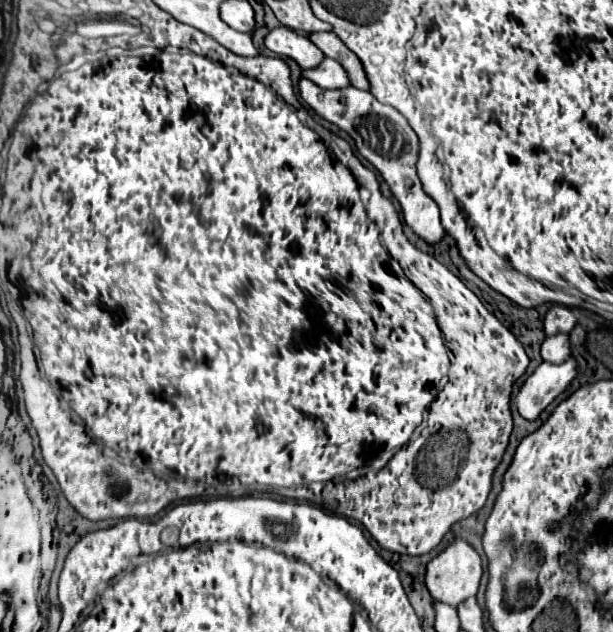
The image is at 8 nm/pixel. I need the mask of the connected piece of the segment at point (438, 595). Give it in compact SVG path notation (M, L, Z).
M455 541L427 565L427 589L435 601L457 607L459 603L463 603L463 599L477 595L481 575L483 563L477 551L467 541Z

